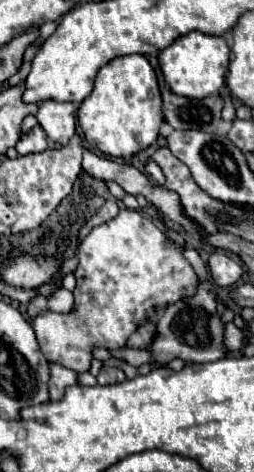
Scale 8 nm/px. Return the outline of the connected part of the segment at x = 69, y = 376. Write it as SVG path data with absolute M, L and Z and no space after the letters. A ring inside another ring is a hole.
M50 363L50 381L48 381L48 393L52 401L62 399L64 389L68 385L76 385L76 373L68 367L62 367L58 363Z

